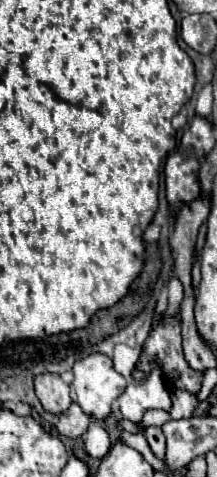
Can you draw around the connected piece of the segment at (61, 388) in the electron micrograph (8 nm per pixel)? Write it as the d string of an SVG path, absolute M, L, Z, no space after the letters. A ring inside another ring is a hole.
M40 374L34 380L36 386L36 396L42 402L44 410L50 414L64 414L70 404L72 404L72 396L70 396L70 386L56 374Z

